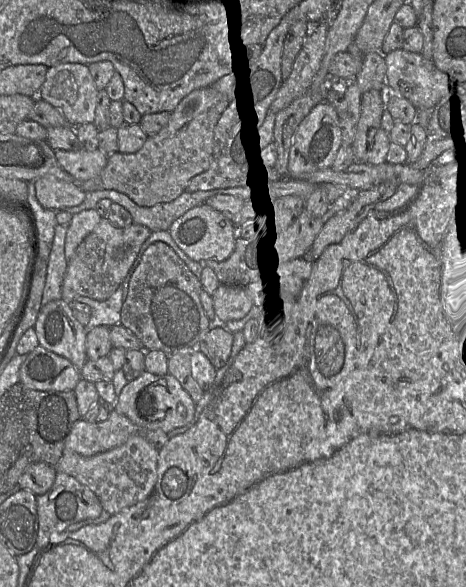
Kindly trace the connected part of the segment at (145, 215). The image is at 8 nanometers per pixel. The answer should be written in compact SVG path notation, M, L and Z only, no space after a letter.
M246 185L238 186L234 188L225 188L225 189L216 189L211 191L197 191L197 192L188 192L184 191L179 197L175 200L167 203L157 204L151 207L141 207L137 205L134 201L132 201L127 195L120 193L116 190L97 190L97 191L90 191L86 192L86 196L84 201L78 205L73 207L67 207L64 211L74 215L84 210L95 209L97 203L105 198L110 199L112 202L118 203L124 208L126 208L133 219L133 223L143 225L149 228L151 231L168 231L171 225L175 220L180 218L190 209L200 206L206 202L206 200L212 196L223 194L223 195L232 195L237 196L239 198L248 198L249 187Z

